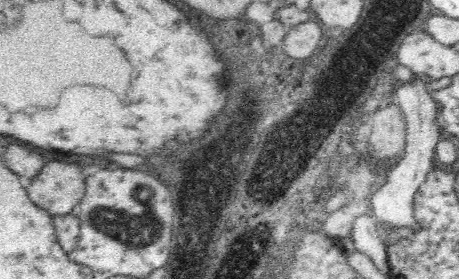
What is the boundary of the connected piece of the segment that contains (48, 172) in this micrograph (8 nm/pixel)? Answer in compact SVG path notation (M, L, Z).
M49 160L27 186L29 198L53 215L64 215L84 196L86 178L77 164Z

